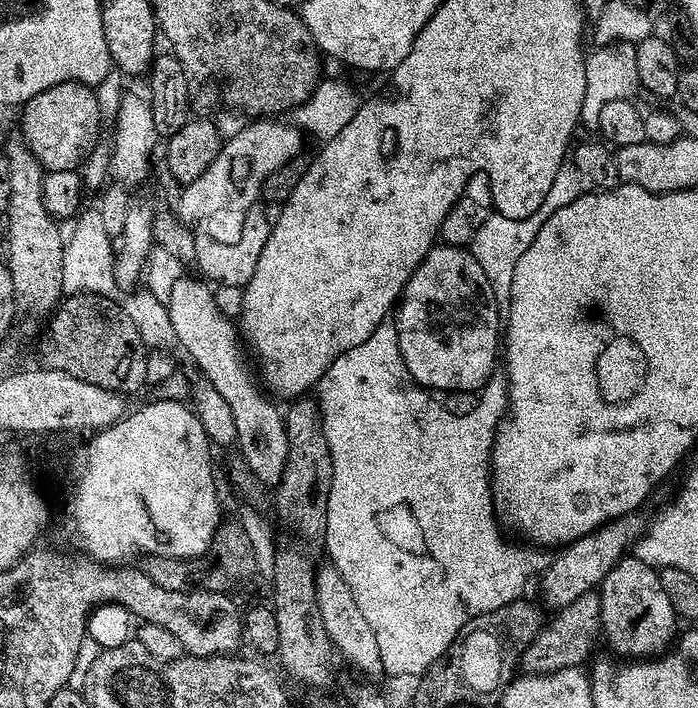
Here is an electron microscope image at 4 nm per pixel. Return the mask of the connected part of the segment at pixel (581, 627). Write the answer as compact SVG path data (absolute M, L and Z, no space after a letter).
M596 592L582 594L582 598L574 598L570 606L559 609L553 620L549 619L544 627L530 643L523 645L518 656L518 668L529 676L546 675L558 670L581 667L593 655L592 647L602 636L600 615L602 606Z

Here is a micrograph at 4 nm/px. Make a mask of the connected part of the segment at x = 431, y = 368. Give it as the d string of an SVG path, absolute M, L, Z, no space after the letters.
M440 242L428 251L426 258L422 258L418 270L414 270L410 282L406 282L404 293L400 296L394 309L394 323L398 334L398 346L404 359L404 369L414 377L416 383L421 384L426 389L435 390L440 394L476 392L483 389L489 378L497 371L498 353L502 348L502 314L498 310L498 302L494 298L494 290L490 290L490 282L486 282L486 274L482 274L482 266L478 266L478 262L473 258L471 251L467 247Z

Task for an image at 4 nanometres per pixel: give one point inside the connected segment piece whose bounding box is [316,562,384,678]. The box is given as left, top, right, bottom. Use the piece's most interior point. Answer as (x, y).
(349, 633)

